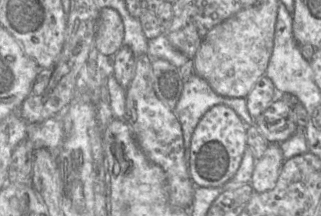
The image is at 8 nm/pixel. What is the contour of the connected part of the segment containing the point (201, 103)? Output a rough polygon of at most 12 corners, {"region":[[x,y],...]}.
{"region":[[199,75],[186,80],[173,112],[181,124],[188,166],[193,132],[219,104],[246,130],[255,125],[246,98],[223,97]]}

